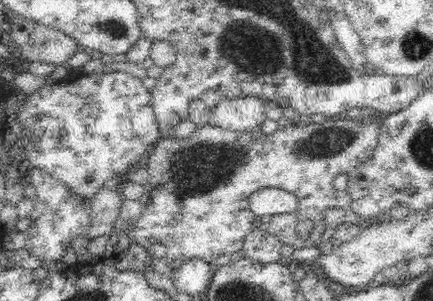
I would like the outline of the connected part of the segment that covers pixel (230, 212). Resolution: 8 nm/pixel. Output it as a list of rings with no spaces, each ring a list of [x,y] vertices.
[[[367,113],[362,120],[341,116],[327,120],[314,118],[306,123],[293,119],[291,124],[284,127],[269,126],[257,137],[252,137],[250,132],[225,130],[209,123],[196,127],[188,138],[163,136],[146,153],[143,160],[150,173],[150,183],[134,190],[142,204],[141,215],[132,226],[116,229],[115,236],[120,236],[125,242],[146,250],[154,243],[162,243],[167,248],[165,259],[173,269],[180,268],[190,259],[202,259],[210,264],[222,255],[239,256],[243,250],[244,238],[256,227],[268,234],[274,234],[284,246],[290,245],[298,250],[321,244],[321,250],[325,250],[328,242],[325,234],[330,231],[322,217],[322,211],[302,211],[258,218],[253,216],[248,207],[248,197],[264,187],[288,191],[296,195],[300,201],[328,197],[335,191],[334,177],[348,174],[351,169],[370,159],[378,145],[381,123],[382,116],[376,117]]]

